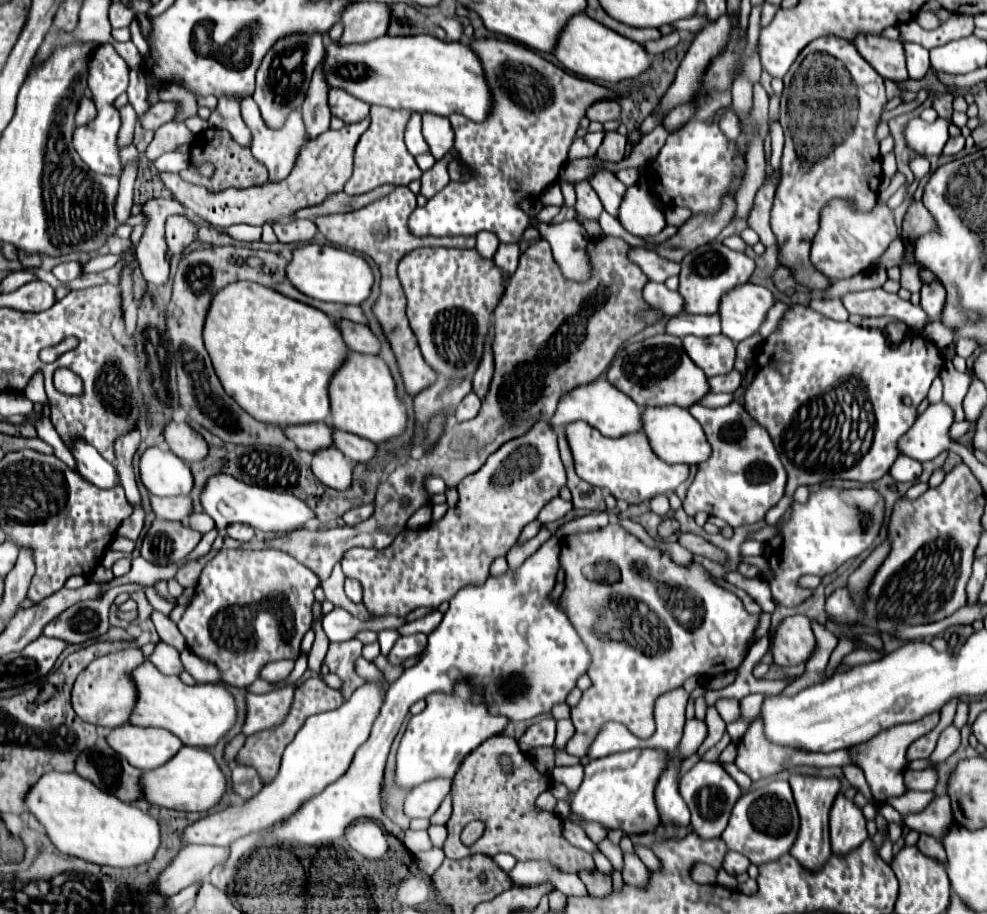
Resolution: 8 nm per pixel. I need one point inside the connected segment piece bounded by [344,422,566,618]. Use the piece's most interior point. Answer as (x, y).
(424, 567)

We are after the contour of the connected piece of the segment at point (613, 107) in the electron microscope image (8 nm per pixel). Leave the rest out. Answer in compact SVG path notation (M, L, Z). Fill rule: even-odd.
M600 100L600 102L594 102L586 110L586 118L588 120L602 122L602 124L608 122L608 120L618 120L620 118L620 104L616 100Z

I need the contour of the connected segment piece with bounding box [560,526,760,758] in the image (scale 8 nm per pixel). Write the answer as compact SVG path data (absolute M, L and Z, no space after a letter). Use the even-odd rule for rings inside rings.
M608 526L562 538L560 564L566 572L562 608L592 654L592 666L588 670L592 688L588 688L582 694L580 704L572 708L576 734L568 740L564 748L568 754L578 758L584 758L588 754L590 742L594 740L600 726L608 720L622 722L638 738L650 738L656 730L656 698L670 690L682 688L682 684L690 676L714 676L724 670L736 670L744 662L760 624L760 614L746 612L740 598L730 590L716 586L706 570L696 562L688 568L678 566L668 556L660 554L658 548L644 546L636 536L628 536L628 540L624 536L622 550L608 550ZM626 598L632 598L628 606L628 612L632 614L628 614L628 618L624 612L618 610L622 606L622 600Z

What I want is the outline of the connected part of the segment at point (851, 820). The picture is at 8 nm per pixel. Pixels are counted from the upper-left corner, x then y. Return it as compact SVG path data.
M840 792L830 810L832 852L846 854L866 838L866 818L862 816L862 810Z

